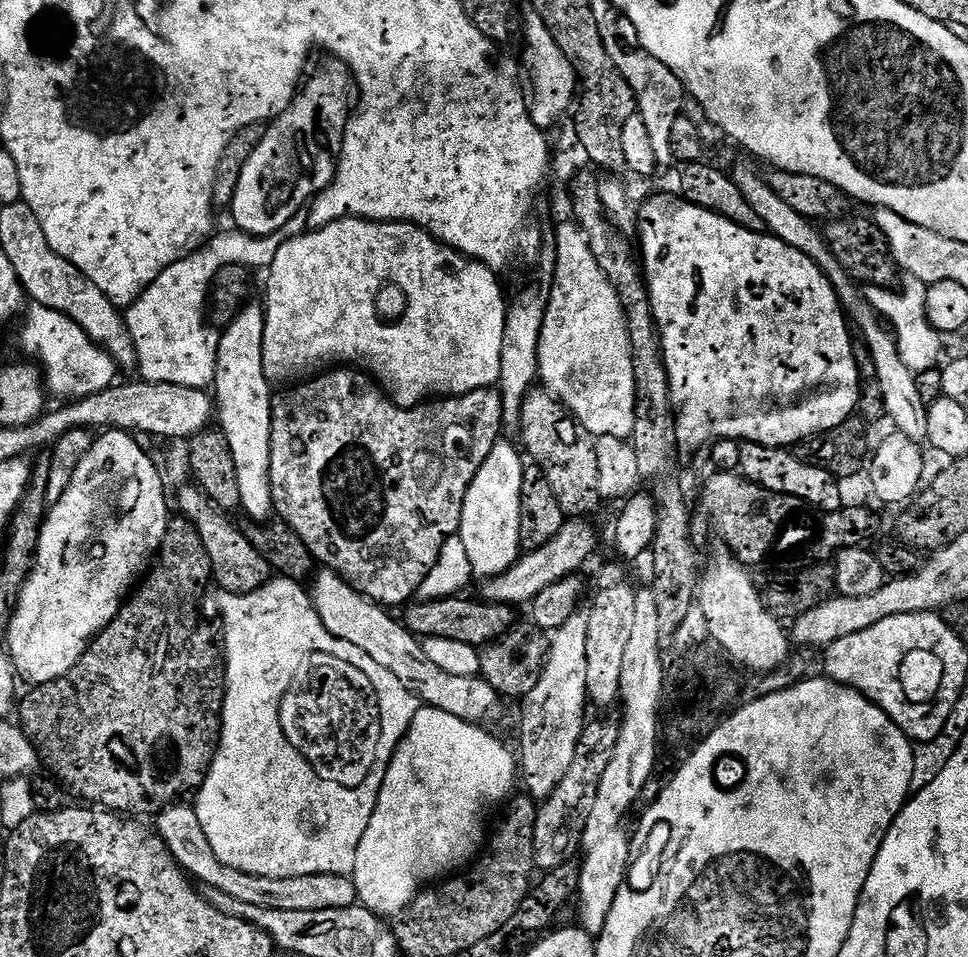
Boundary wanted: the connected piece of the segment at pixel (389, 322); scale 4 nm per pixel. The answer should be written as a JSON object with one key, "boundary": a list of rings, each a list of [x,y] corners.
{"boundary":[[[353,216],[342,218],[338,222],[330,222],[330,226],[322,226],[315,230],[307,230],[293,240],[286,242],[284,246],[275,255],[274,262],[267,269],[268,274],[268,304],[266,303],[265,311],[265,340],[264,340],[264,376],[271,381],[273,385],[287,385],[289,382],[304,382],[309,378],[315,377],[317,374],[323,373],[325,370],[331,369],[333,366],[355,366],[357,369],[363,370],[369,377],[374,378],[375,383],[386,393],[389,400],[400,408],[414,408],[425,402],[431,401],[433,398],[447,398],[449,396],[465,396],[467,392],[474,390],[482,390],[483,388],[491,388],[499,385],[500,367],[502,366],[502,334],[506,326],[506,314],[508,313],[508,304],[506,296],[504,300],[504,292],[500,289],[501,277],[493,272],[491,268],[487,268],[484,264],[479,264],[477,260],[472,260],[468,256],[462,255],[461,252],[455,252],[453,248],[447,248],[445,244],[427,232],[424,228],[420,228],[416,224],[403,224],[397,220],[359,220]]]}

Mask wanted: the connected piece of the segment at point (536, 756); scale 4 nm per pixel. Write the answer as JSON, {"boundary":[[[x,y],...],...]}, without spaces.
{"boundary":[[[578,610],[570,618],[566,618],[566,622],[561,628],[555,629],[551,633],[550,643],[548,645],[548,661],[544,664],[542,670],[542,678],[538,678],[538,686],[534,686],[534,690],[530,690],[530,694],[523,697],[522,704],[524,709],[521,710],[520,716],[520,752],[518,748],[518,772],[522,777],[522,784],[525,784],[527,795],[531,796],[537,802],[547,800],[550,793],[552,793],[558,786],[558,782],[562,782],[562,778],[566,778],[566,770],[570,770],[570,762],[574,759],[574,750],[578,750],[578,738],[582,738],[582,730],[586,723],[586,715],[584,716],[584,707],[589,707],[590,701],[586,686],[586,632],[589,629],[588,613],[584,610]]]}

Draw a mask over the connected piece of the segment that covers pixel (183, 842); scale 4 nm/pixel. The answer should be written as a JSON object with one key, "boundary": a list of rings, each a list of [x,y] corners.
{"boundary":[[[177,802],[165,808],[155,817],[155,831],[158,833],[168,853],[176,859],[176,863],[184,869],[193,881],[207,888],[222,890],[222,894],[230,894],[230,898],[238,898],[250,906],[262,906],[262,910],[342,910],[353,907],[357,903],[356,882],[351,876],[338,874],[306,874],[302,878],[262,878],[254,874],[246,874],[242,870],[234,870],[218,862],[218,856],[210,847],[210,838],[206,838],[206,830],[202,830],[202,822],[198,822],[195,807],[188,802]]]}

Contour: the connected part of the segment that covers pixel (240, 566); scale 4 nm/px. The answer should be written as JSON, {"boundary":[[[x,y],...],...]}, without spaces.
{"boundary":[[[197,485],[182,487],[178,492],[178,508],[183,519],[188,520],[196,527],[196,532],[202,540],[203,548],[210,558],[213,581],[228,593],[253,593],[267,584],[271,579],[272,571],[269,564],[255,550],[253,544],[246,539],[241,527],[237,528],[225,517],[221,509],[217,508],[203,489]]]}

